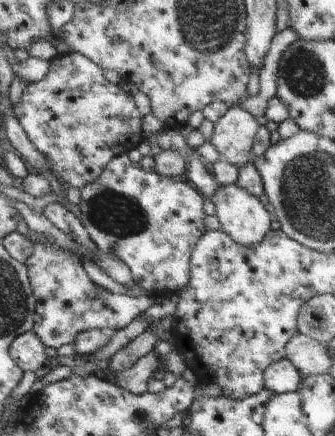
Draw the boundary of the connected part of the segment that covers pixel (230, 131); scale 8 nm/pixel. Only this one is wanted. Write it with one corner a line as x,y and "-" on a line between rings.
230,106
228,114
216,122
210,144
216,148
220,158
242,168
256,160
254,148
260,136
260,128
262,124
256,116
244,108

